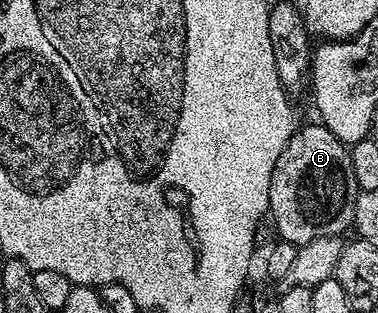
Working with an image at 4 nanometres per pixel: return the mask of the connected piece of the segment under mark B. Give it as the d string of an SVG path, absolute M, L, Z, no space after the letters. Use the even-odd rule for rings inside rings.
M320 122L297 127L290 138L286 150L278 158L274 166L274 174L270 178L270 198L268 210L270 220L276 223L276 236L281 240L297 246L306 242L314 242L314 238L327 236L343 237L344 231L352 228L355 198L358 193L354 166L349 145L344 144Z

